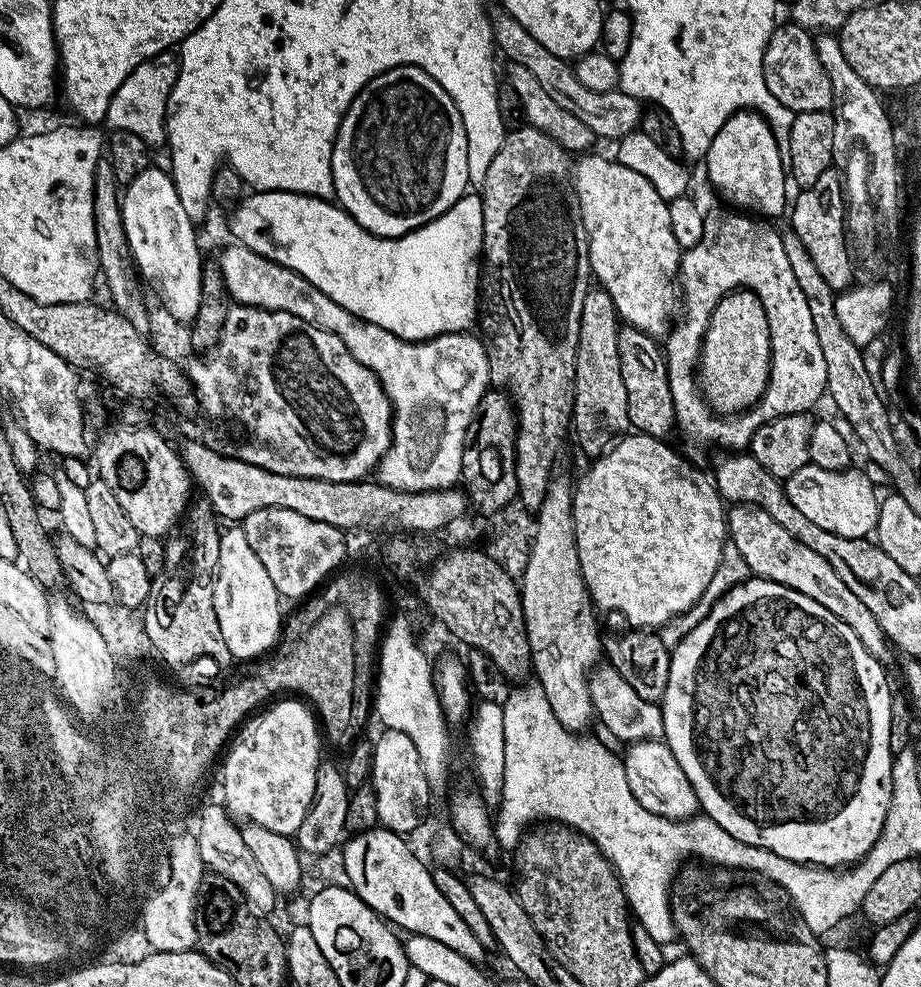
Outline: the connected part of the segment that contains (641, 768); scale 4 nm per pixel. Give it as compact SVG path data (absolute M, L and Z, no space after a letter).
M663 739L658 740L633 740L622 752L626 782L630 786L630 794L638 798L650 814L664 816L668 820L691 818L697 815L698 805L696 795L686 778L682 774L682 766L678 766L678 758L668 749Z

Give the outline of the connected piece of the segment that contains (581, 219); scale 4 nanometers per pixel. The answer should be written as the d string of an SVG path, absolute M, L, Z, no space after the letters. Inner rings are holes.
M581 155L577 164L575 161L576 177L570 180L574 204L578 209L578 224L588 245L588 267L591 275L595 283L610 294L621 321L651 336L663 337L670 328L670 324L667 324L668 307L672 304L673 277L677 275L682 255L682 249L670 230L668 201L661 198L658 190L654 190L652 182L647 180L645 174L638 174L633 170L631 163L619 164L616 160L592 155Z

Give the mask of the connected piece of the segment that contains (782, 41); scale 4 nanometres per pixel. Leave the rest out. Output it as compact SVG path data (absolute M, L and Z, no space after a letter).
M787 22L775 29L764 47L764 77L766 90L778 98L783 107L794 113L827 112L832 107L832 87L822 62L818 62L816 44L809 29L795 22Z

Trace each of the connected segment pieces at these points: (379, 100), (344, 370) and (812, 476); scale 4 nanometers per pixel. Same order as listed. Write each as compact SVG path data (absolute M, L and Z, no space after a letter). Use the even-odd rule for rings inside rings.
M405 66L386 70L381 76L374 77L369 84L364 86L364 89L354 98L352 105L346 110L344 117L340 119L340 129L336 131L336 141L332 147L332 177L336 187L334 196L339 207L349 212L367 232L373 232L375 236L389 238L405 236L407 232L412 232L414 229L422 227L423 224L430 223L446 210L450 210L450 206L454 206L454 202L458 202L469 187L466 126L462 126L462 114L458 114L458 106L454 106L450 94L446 94L446 90L442 90L442 86L438 86L438 82L434 82L434 78L430 78L430 74L426 74L420 68Z
M261 308L259 312L240 312L240 320L244 320L244 324L248 324L248 328L252 328L252 332L248 332L248 336L244 336L244 352L240 352L240 356L236 356L236 376L240 376L240 388L244 388L244 396L240 396L240 400L244 400L244 404L236 404L236 420L240 420L240 424L248 424L248 436L252 436L252 444L248 444L248 448L244 448L244 456L247 457L245 462L254 466L262 466L262 470L270 470L274 474L283 476L301 476L311 480L329 480L339 484L363 481L367 477L364 475L371 468L373 471L379 465L380 457L392 444L392 404L388 401L388 395L384 392L384 388L375 374L355 360L350 354L350 350L346 350L342 338L306 322L294 314L271 312ZM363 444L364 452L356 452L356 448L362 447Z
M810 462L783 481L784 495L794 506L798 506L801 514L810 518L810 522L822 526L822 530L842 538L863 540L875 529L876 520L880 517L880 505L871 482L862 473L852 471L822 470Z

